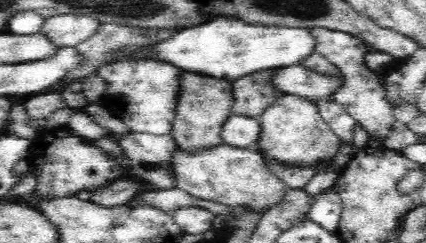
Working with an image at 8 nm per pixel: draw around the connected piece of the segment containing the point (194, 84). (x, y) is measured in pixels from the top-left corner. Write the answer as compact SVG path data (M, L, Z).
M184 71L178 118L172 128L172 134L179 148L186 155L200 155L217 150L219 147L229 146L223 135L226 122L233 115L233 106L233 83Z

